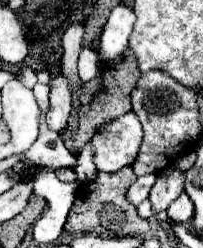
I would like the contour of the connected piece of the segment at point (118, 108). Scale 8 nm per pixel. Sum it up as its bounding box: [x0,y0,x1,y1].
[60,48,140,154]

